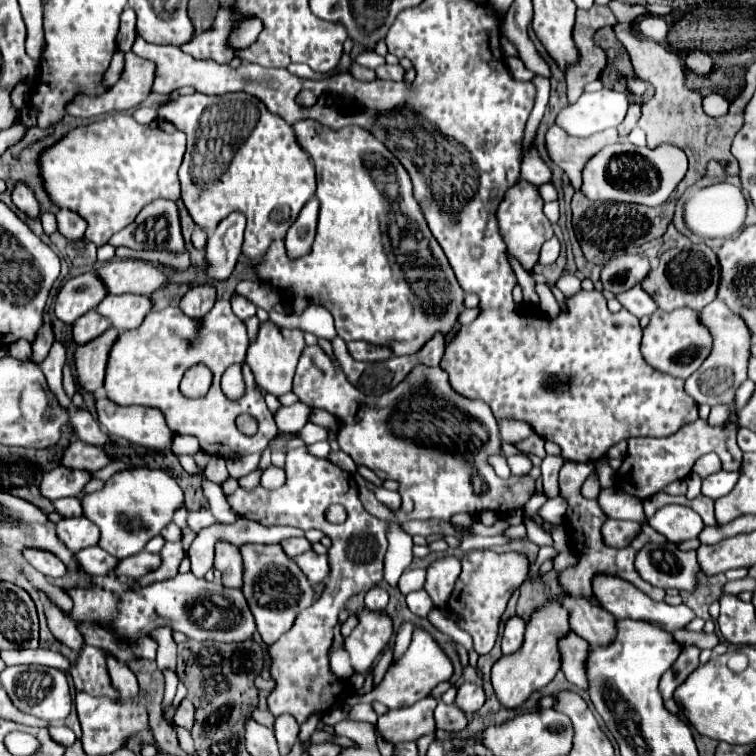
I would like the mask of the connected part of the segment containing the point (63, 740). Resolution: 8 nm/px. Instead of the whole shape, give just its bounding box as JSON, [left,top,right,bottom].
[49,725,75,747]

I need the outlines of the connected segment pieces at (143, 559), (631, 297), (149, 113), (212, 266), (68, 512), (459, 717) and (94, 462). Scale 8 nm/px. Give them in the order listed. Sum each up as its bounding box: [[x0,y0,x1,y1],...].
[[113,551,161,579],[616,285,657,319],[133,107,157,123],[205,213,245,283],[51,497,81,517],[435,701,467,733],[59,440,109,471]]

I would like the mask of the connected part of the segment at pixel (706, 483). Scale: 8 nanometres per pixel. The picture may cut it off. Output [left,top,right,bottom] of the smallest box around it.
[703,471,739,499]

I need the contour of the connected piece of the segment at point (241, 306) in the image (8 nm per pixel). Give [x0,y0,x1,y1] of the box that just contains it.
[231,297,257,321]

